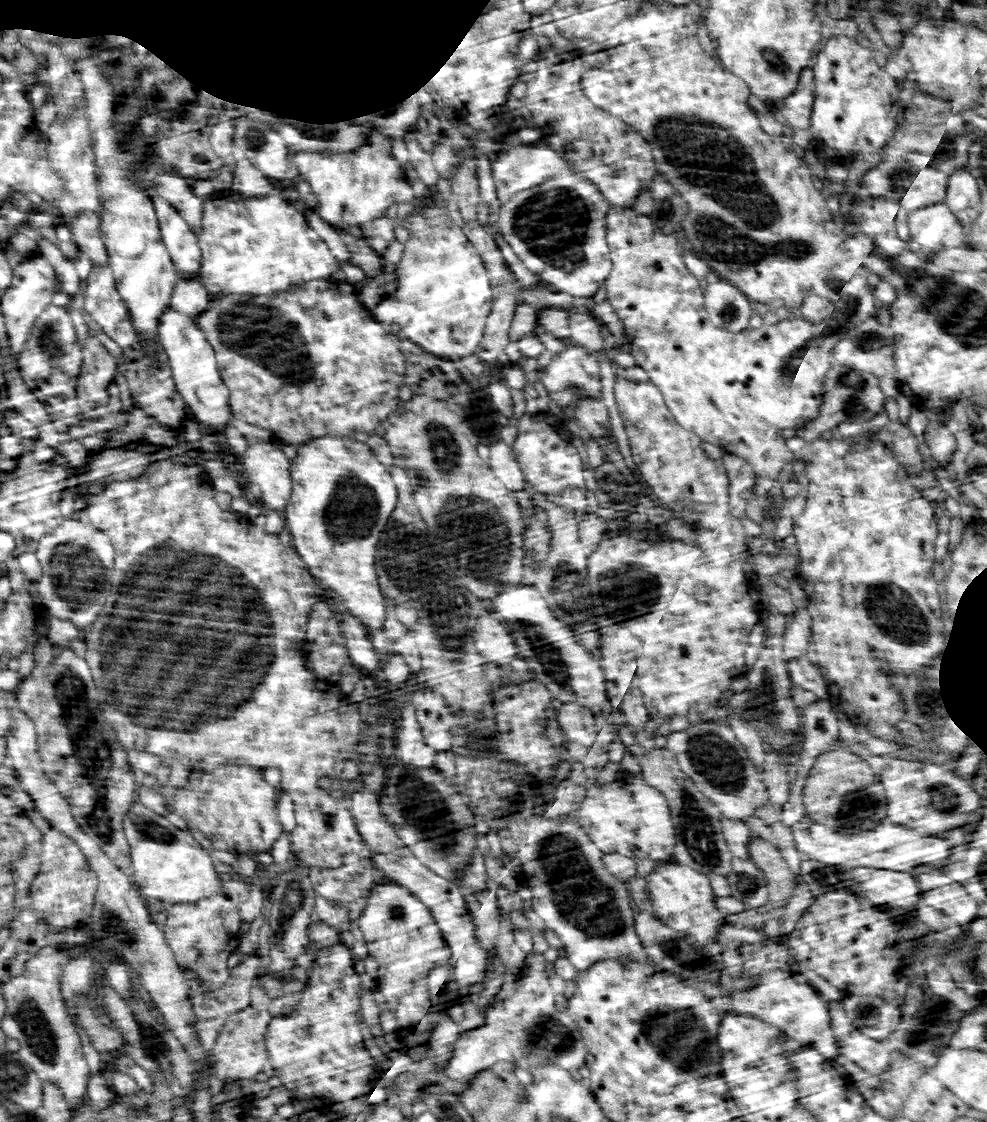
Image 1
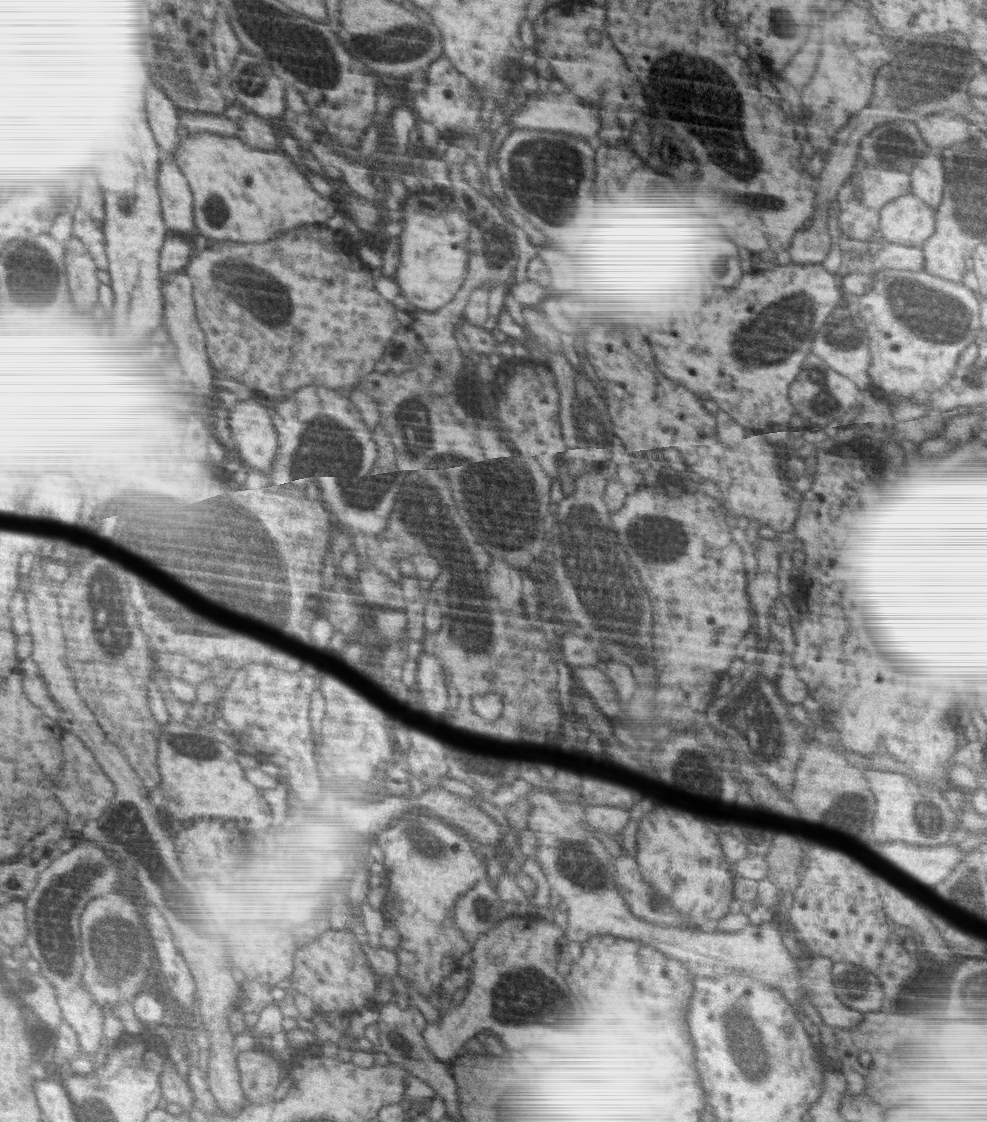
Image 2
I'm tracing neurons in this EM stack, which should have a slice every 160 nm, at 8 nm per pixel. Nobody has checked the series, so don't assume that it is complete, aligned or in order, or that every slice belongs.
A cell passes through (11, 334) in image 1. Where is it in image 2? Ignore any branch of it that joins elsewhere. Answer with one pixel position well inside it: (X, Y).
(30, 212)

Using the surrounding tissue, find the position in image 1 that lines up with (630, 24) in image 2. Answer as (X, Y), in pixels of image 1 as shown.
(633, 73)

